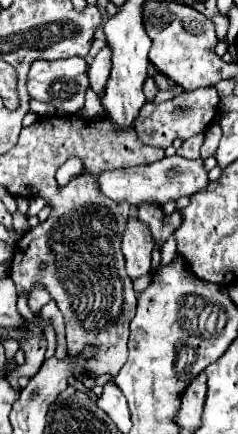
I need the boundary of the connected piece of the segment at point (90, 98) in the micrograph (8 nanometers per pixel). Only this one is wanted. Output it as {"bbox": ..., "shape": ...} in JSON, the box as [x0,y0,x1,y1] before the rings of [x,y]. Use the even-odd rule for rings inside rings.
{"bbox":[83,88,103,119],"shape":[[[88,88],[85,95],[85,104],[83,107],[83,116],[91,119],[103,114],[103,107],[98,96],[91,88]]]}

